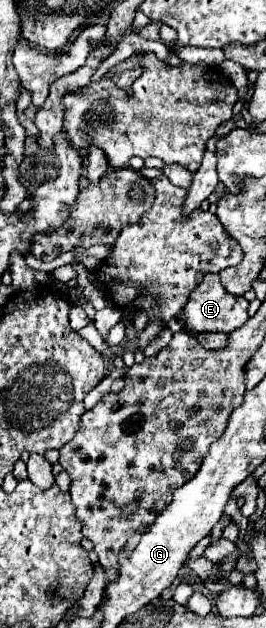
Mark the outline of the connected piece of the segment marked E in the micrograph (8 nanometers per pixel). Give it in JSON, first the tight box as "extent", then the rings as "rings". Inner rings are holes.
{"extent":[184,274,248,332],"rings":[[[206,274],[184,306],[186,326],[192,332],[234,332],[248,320],[248,300],[228,294],[216,274]]]}

